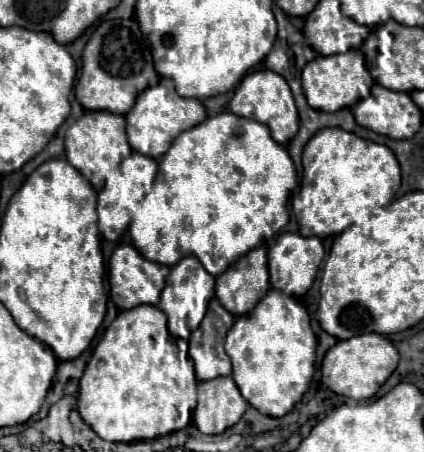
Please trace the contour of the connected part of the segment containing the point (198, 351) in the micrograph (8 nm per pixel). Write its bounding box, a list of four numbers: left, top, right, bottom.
[189,298,233,380]

